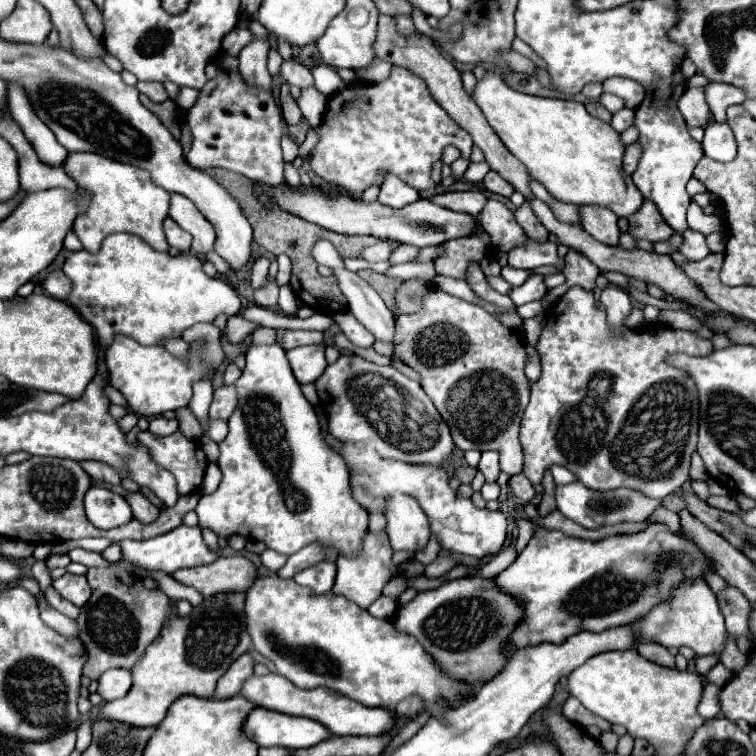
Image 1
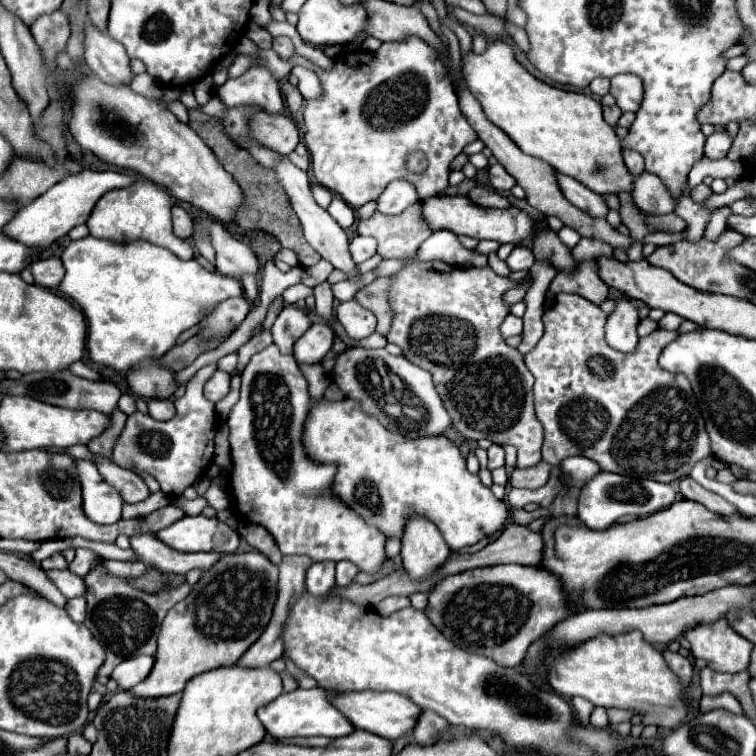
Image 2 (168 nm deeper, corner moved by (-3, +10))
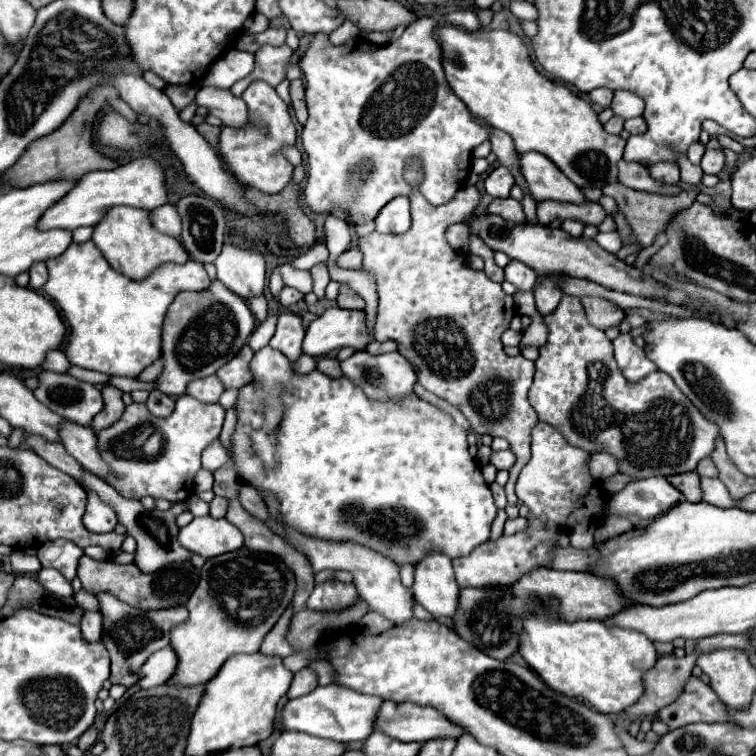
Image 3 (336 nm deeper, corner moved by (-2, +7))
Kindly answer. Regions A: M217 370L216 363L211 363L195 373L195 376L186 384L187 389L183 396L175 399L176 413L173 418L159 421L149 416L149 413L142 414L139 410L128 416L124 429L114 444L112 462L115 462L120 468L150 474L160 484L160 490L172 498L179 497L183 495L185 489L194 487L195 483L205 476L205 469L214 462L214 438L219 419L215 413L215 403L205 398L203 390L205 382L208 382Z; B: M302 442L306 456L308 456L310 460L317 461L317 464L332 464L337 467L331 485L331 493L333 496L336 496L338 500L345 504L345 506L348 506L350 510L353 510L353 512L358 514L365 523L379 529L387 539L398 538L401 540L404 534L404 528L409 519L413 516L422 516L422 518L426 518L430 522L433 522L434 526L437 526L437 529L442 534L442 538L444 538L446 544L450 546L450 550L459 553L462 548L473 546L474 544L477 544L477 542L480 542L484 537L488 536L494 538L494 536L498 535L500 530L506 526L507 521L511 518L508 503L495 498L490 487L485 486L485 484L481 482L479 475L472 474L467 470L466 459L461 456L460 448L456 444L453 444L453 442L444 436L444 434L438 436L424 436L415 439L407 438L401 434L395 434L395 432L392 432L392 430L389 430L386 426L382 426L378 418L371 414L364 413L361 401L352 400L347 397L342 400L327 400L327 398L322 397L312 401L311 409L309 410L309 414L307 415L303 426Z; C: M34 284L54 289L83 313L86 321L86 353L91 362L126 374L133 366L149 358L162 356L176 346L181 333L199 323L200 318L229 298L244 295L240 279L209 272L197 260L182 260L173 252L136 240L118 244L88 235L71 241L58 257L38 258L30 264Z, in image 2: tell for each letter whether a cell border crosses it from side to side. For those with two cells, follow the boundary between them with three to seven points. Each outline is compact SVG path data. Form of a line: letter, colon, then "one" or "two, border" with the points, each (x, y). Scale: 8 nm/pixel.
A: one
B: one
C: two, border (60, 257), (64, 273), (55, 289)

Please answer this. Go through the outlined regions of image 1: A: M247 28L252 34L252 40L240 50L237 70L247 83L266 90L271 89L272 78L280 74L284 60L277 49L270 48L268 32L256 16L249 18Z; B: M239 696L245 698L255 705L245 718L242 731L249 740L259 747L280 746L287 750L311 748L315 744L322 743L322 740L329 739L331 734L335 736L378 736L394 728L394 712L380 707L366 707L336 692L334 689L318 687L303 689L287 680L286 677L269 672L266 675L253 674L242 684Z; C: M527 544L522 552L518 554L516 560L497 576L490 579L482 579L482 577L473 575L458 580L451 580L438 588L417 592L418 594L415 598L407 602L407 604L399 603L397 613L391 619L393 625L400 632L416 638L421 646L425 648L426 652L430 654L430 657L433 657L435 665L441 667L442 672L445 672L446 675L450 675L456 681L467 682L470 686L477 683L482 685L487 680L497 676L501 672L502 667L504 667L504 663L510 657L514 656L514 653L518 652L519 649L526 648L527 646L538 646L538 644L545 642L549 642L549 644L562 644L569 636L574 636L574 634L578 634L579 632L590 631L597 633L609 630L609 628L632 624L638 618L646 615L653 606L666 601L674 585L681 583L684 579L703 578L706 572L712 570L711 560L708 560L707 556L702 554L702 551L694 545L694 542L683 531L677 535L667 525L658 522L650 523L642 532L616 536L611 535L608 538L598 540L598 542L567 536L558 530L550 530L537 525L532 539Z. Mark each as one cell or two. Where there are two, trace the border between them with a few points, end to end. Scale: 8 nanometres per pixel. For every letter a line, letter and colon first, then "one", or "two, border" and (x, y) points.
A: two, border (271, 48), (267, 53), (265, 66), (272, 76)
B: two, border (255, 707), (272, 708), (290, 715), (308, 716), (324, 724), (331, 733)
C: two, border (489, 580), (499, 590), (514, 597), (522, 609), (522, 615), (502, 648), (507, 659)

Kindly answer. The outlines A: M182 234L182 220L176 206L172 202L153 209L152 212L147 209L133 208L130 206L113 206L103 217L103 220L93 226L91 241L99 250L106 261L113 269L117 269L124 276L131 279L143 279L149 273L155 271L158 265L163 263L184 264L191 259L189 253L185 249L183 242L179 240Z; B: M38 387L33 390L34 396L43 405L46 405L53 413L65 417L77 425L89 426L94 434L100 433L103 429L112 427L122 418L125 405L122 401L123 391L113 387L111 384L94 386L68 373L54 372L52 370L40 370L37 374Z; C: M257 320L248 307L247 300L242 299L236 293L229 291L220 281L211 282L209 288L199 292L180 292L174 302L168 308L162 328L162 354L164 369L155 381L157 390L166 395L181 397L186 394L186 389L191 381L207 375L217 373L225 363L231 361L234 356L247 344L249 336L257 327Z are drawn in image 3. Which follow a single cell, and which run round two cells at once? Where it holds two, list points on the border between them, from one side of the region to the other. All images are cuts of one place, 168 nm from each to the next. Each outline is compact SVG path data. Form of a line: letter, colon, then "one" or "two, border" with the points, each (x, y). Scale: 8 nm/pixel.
A: two, border (151, 212), (149, 214), (151, 223), (161, 232), (178, 239)
B: two, border (100, 387), (103, 406), (91, 419), (89, 426)
C: one

